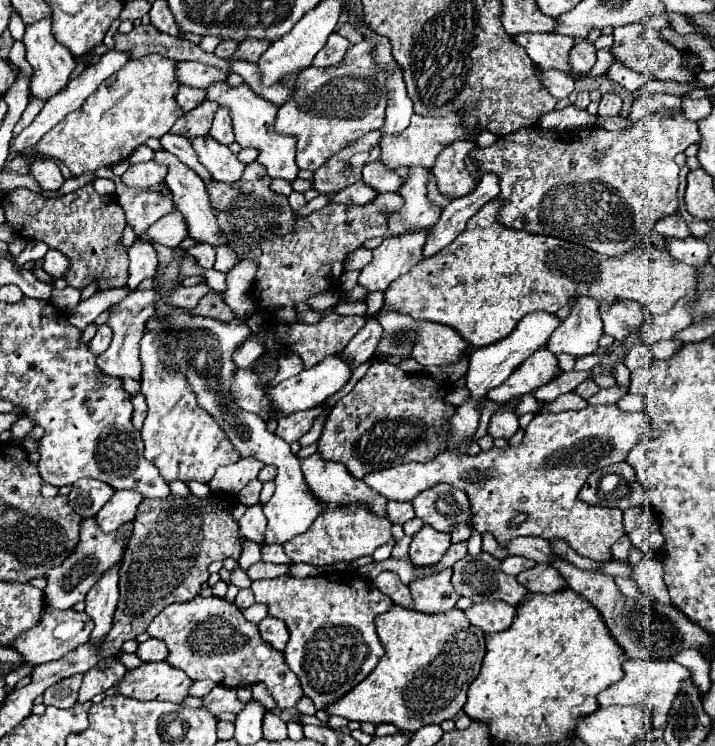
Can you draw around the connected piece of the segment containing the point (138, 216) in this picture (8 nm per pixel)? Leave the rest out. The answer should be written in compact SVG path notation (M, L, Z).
M99 168L97 176L109 178L115 182L117 202L125 212L127 226L133 228L137 234L147 234L147 230L163 216L171 214L175 210L175 202L169 194L161 194L155 190L135 190L121 184L121 178L111 172L111 168Z

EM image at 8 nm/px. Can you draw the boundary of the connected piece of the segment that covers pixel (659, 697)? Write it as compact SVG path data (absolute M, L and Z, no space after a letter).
M625 660L623 662L625 676L617 682L599 692L597 700L599 706L639 706L651 710L653 726L661 728L667 722L667 714L671 710L671 702L675 700L675 694L679 694L683 682L691 678L691 670L673 662L673 660Z

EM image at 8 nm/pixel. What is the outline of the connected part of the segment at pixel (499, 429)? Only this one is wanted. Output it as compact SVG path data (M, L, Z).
M499 406L495 410L495 414L491 416L491 420L489 420L487 434L493 436L493 438L505 438L507 440L517 430L519 430L519 424L517 424L517 412L515 412L515 408Z

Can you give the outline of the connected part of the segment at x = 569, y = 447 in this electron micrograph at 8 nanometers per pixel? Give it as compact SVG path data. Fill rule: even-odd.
M587 406L577 412L559 412L559 414L535 414L531 424L525 428L525 436L519 446L491 448L481 450L477 456L467 456L459 450L441 452L431 462L423 464L399 464L389 470L371 472L363 480L377 490L387 500L411 502L423 490L437 484L451 484L457 490L463 490L471 502L473 510L473 528L479 534L491 532L501 546L507 546L517 536L539 536L545 540L559 538L565 540L579 556L591 560L609 560L611 546L617 542L623 532L623 512L619 508L601 508L591 506L583 500L577 500L581 486L585 484L585 468L605 468L609 464L621 462L627 458L629 450L639 442L647 440L651 434L651 422L645 412L623 412L613 406ZM517 514L527 514L527 520L519 528L509 528L509 520Z

